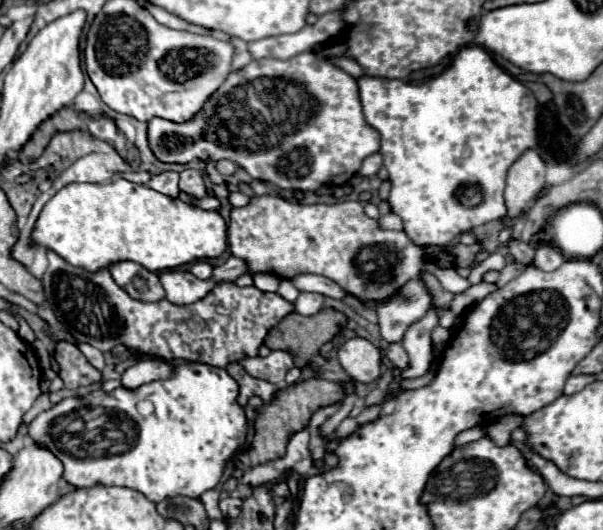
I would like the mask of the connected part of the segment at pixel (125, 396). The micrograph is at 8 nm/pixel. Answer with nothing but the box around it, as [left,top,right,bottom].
[29,363,247,503]

